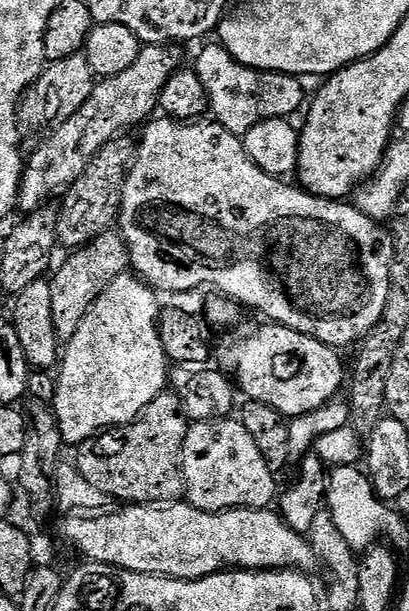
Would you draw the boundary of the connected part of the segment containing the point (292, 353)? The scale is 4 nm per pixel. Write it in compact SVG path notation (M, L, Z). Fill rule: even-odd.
M266 323L265 326L238 339L232 337L222 340L214 349L214 359L217 366L227 374L234 376L239 392L247 396L247 400L254 400L270 406L285 416L287 420L298 419L302 415L311 415L313 411L335 402L339 398L338 390L346 383L346 372L339 357L341 355L335 348L326 343L316 341L310 335L300 334L283 324Z

